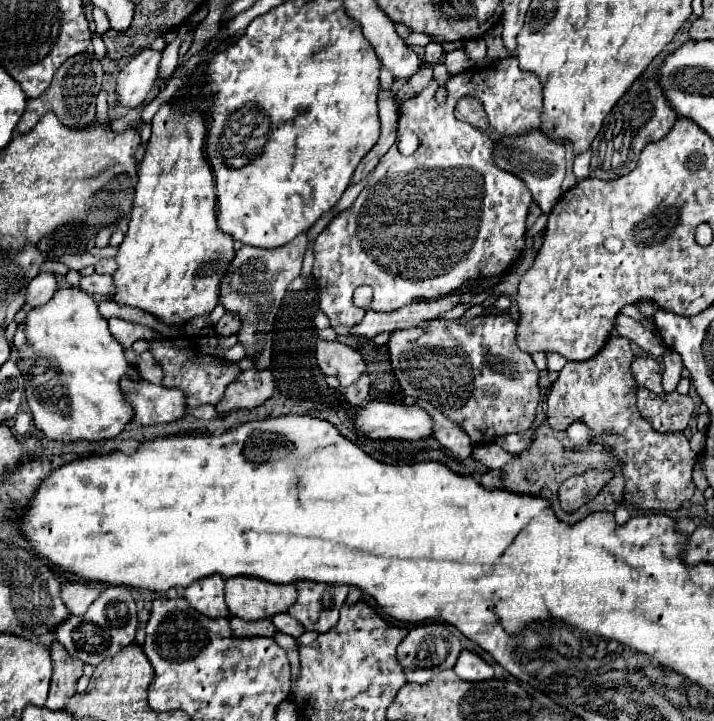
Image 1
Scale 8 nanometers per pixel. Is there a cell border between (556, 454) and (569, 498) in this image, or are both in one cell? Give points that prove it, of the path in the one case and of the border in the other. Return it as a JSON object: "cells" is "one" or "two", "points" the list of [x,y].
{"cells":"two","points":[[559,502],[558,490],[564,480],[575,475],[584,474],[584,472],[591,469],[613,468]]}

